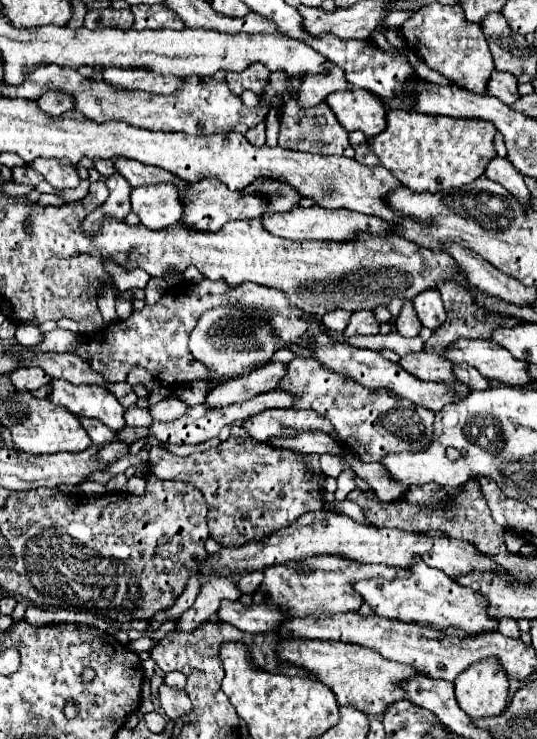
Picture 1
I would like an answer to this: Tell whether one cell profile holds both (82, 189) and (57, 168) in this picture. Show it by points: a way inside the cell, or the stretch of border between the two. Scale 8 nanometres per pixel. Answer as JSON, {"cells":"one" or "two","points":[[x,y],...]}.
{"cells":"two","points":[[61,192],[65,190],[75,189],[80,184],[81,180]]}

